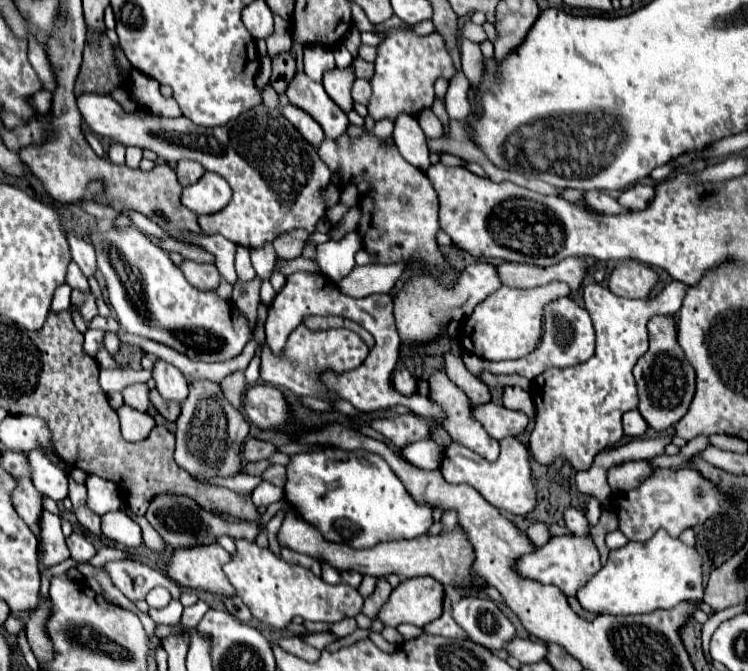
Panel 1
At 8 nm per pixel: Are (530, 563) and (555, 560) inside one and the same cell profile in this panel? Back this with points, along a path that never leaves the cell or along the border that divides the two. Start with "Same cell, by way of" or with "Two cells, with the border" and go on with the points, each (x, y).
Same cell, by way of (543, 562)

